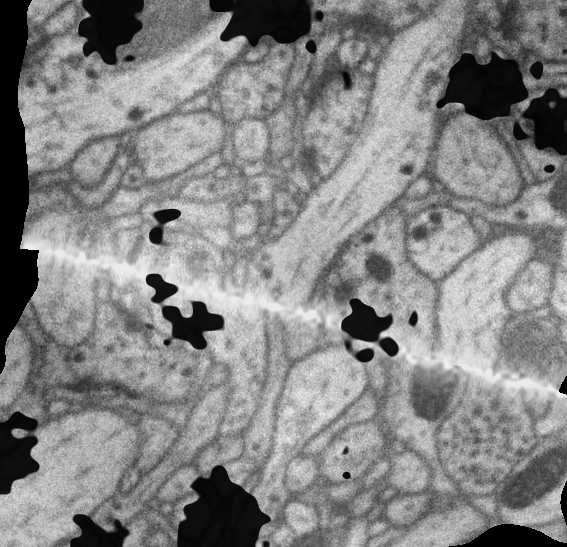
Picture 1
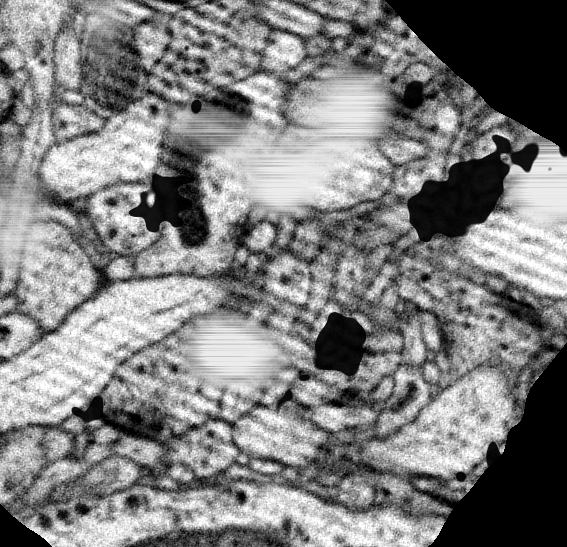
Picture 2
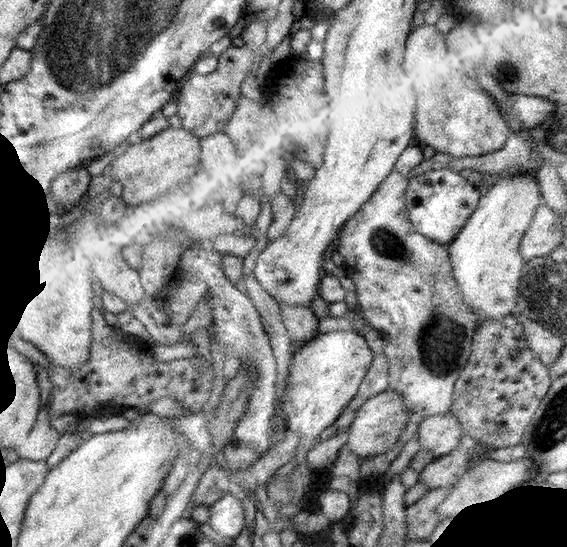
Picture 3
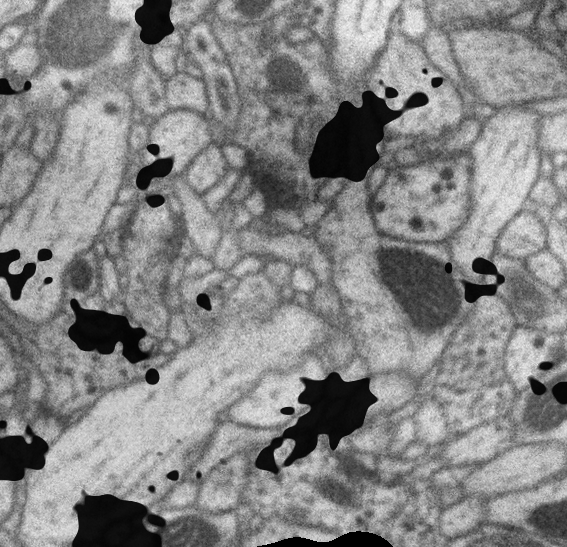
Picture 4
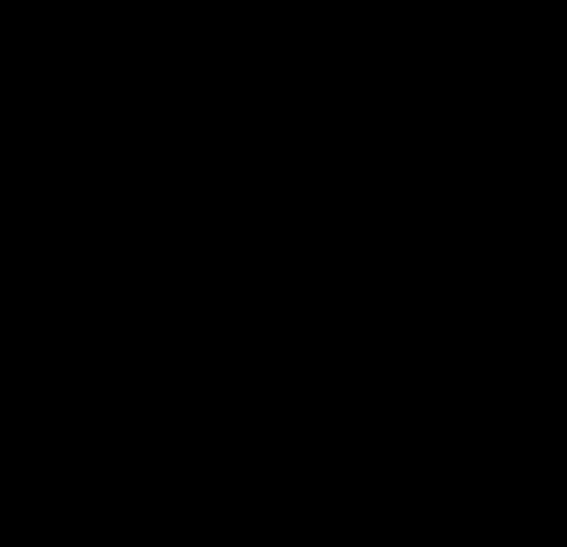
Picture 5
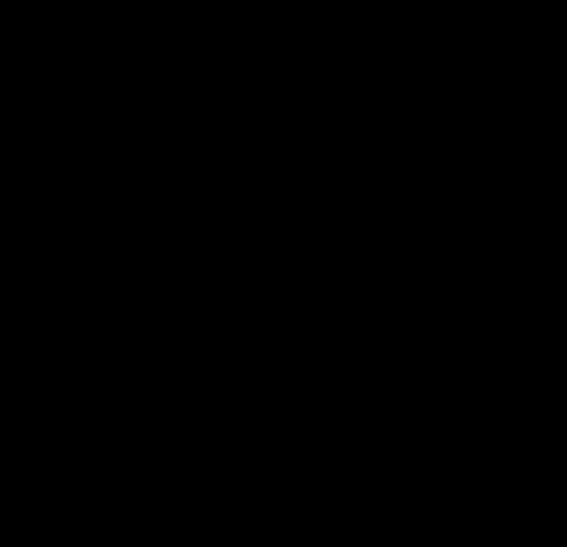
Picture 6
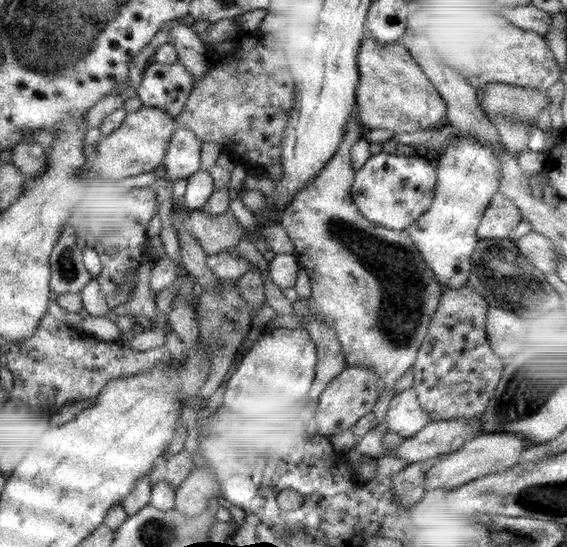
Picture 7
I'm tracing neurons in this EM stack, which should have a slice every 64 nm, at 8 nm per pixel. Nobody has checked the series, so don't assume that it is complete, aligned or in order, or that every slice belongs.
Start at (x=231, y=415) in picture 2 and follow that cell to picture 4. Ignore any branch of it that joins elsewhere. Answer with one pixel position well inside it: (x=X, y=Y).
(x=206, y=168)

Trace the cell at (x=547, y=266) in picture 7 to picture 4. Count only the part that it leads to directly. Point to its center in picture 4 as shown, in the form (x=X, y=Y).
(x=543, y=266)

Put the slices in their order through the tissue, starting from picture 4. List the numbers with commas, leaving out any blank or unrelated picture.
4, 7, 2, 3, 1

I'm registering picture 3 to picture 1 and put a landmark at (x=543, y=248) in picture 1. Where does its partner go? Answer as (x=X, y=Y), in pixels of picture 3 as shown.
(x=541, y=194)

